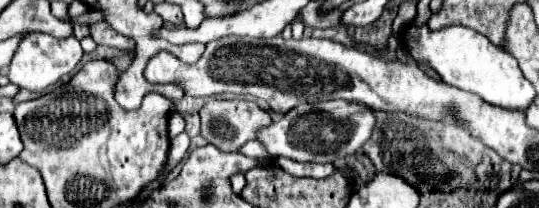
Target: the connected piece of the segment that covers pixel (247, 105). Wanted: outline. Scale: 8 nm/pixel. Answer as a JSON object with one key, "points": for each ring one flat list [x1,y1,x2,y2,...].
{"points":[[210,100,200,110,200,120,202,120,202,136,224,152,240,152,240,148,246,142,256,140,258,132,272,124,270,112,250,100]]}

